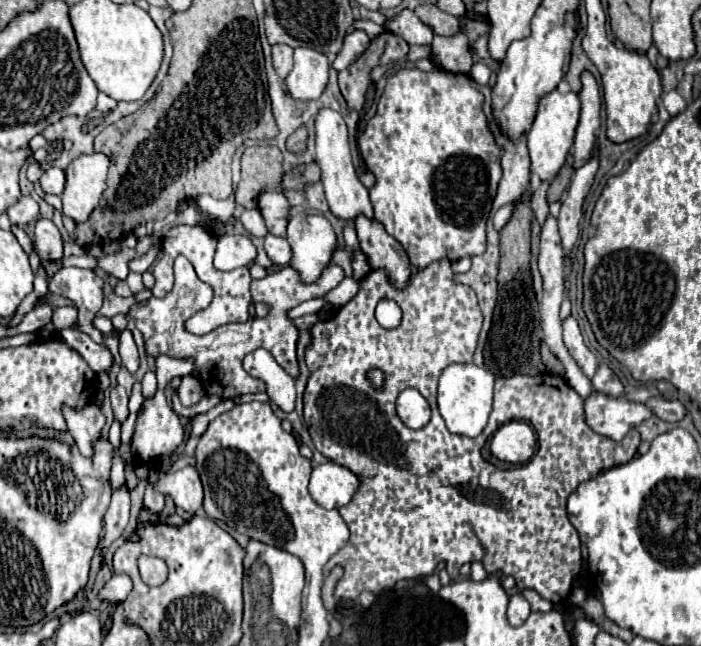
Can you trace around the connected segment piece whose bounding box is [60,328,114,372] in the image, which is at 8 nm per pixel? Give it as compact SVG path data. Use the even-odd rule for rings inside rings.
M68 328L68 330L60 330L60 338L64 338L64 342L68 346L72 346L74 350L80 352L80 356L88 362L88 366L94 372L108 372L114 364L112 352L108 350L106 344L96 344L88 334Z

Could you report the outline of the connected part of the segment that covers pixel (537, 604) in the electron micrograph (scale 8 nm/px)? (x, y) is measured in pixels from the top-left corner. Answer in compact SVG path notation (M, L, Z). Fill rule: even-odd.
M526 588L526 590L520 590L520 594L530 602L530 606L532 606L534 612L550 612L552 610L552 602L544 600L536 590Z

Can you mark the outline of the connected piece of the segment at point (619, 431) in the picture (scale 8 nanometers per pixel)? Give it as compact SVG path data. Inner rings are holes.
M594 392L584 398L584 420L596 432L610 440L622 440L642 420L652 418L652 410L646 404L630 402L626 398L610 398L602 392Z

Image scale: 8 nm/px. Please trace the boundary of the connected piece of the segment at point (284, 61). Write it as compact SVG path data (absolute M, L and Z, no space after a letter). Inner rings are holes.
M276 44L272 46L272 58L274 58L274 70L280 78L286 78L288 72L292 70L292 54L294 50L286 44Z

